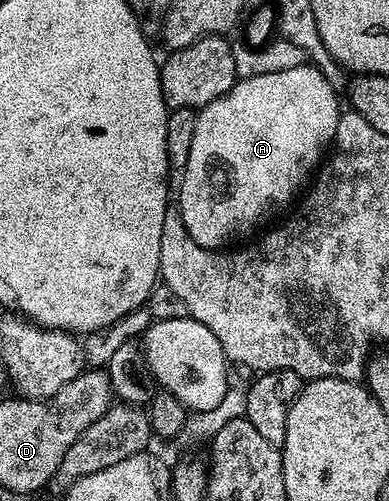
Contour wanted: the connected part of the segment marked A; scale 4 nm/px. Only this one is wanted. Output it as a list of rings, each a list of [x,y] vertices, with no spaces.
[[[303,64],[284,72],[243,78],[235,82],[227,94],[197,111],[196,136],[192,136],[192,152],[188,152],[188,164],[180,174],[182,187],[178,190],[176,203],[178,215],[184,220],[184,228],[188,228],[188,236],[204,248],[222,250],[234,244],[229,242],[252,233],[273,214],[286,209],[289,211],[333,143],[340,117],[338,100],[339,95],[329,86],[317,66]]]

